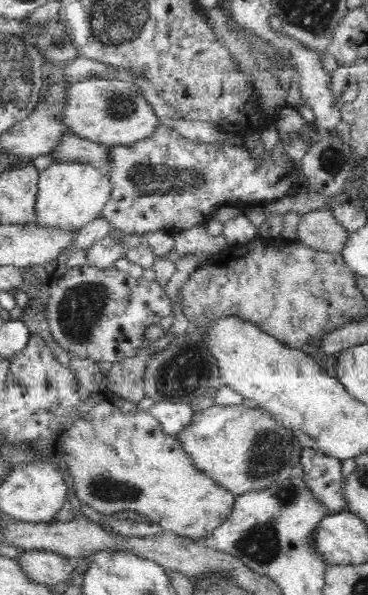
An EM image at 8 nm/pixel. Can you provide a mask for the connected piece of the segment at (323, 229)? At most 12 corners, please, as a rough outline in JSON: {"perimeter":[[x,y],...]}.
{"perimeter":[[326,206],[302,216],[296,240],[340,253],[350,234]]}

